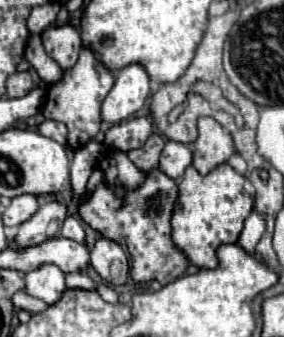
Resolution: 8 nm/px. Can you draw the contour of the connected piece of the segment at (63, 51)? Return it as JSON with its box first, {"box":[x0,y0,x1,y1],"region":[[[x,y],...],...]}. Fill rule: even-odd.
{"box":[42,22,82,70],"region":[[[70,22],[62,26],[56,26],[56,24],[48,26],[48,30],[42,32],[42,44],[46,54],[54,58],[62,66],[62,70],[68,70],[76,64],[78,52],[82,48],[80,34]]]}

